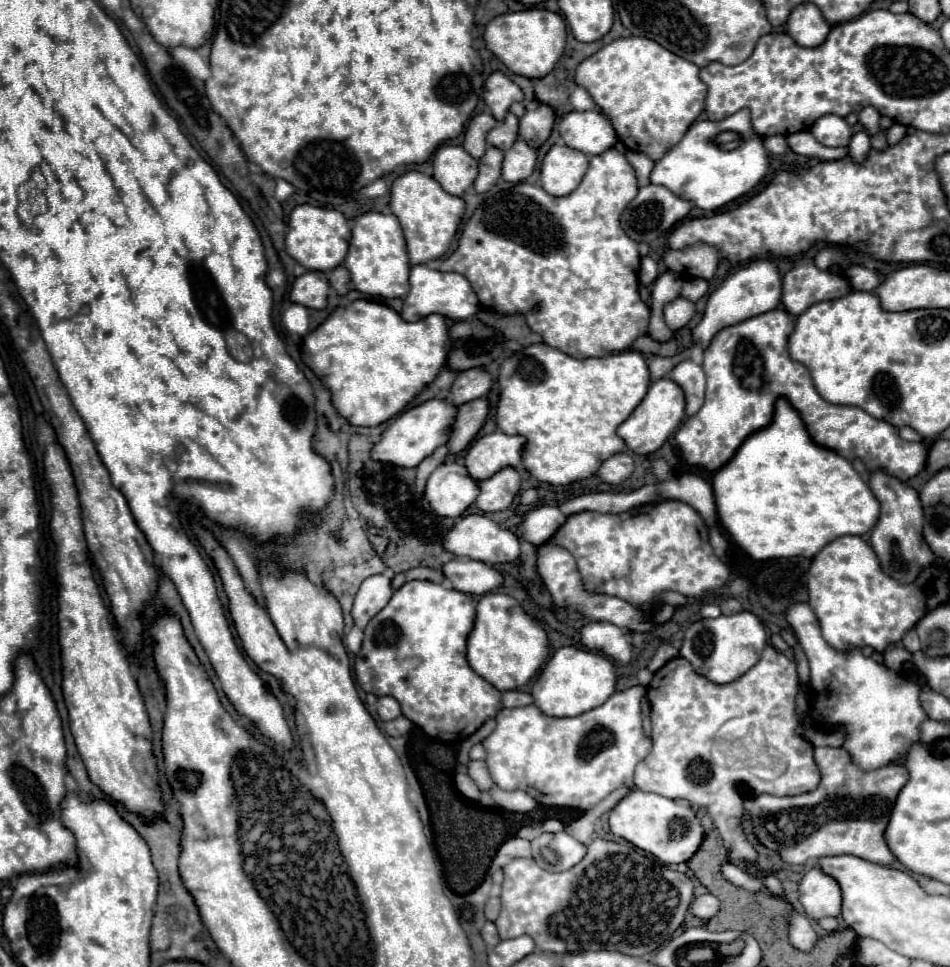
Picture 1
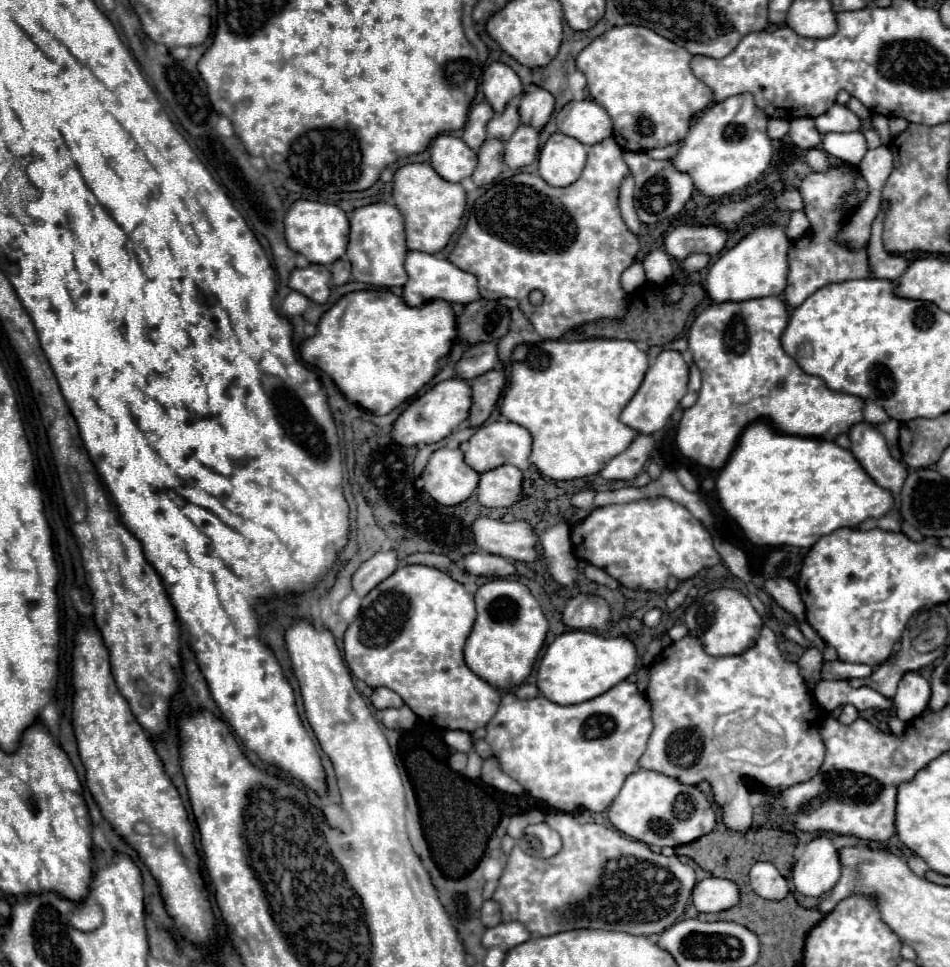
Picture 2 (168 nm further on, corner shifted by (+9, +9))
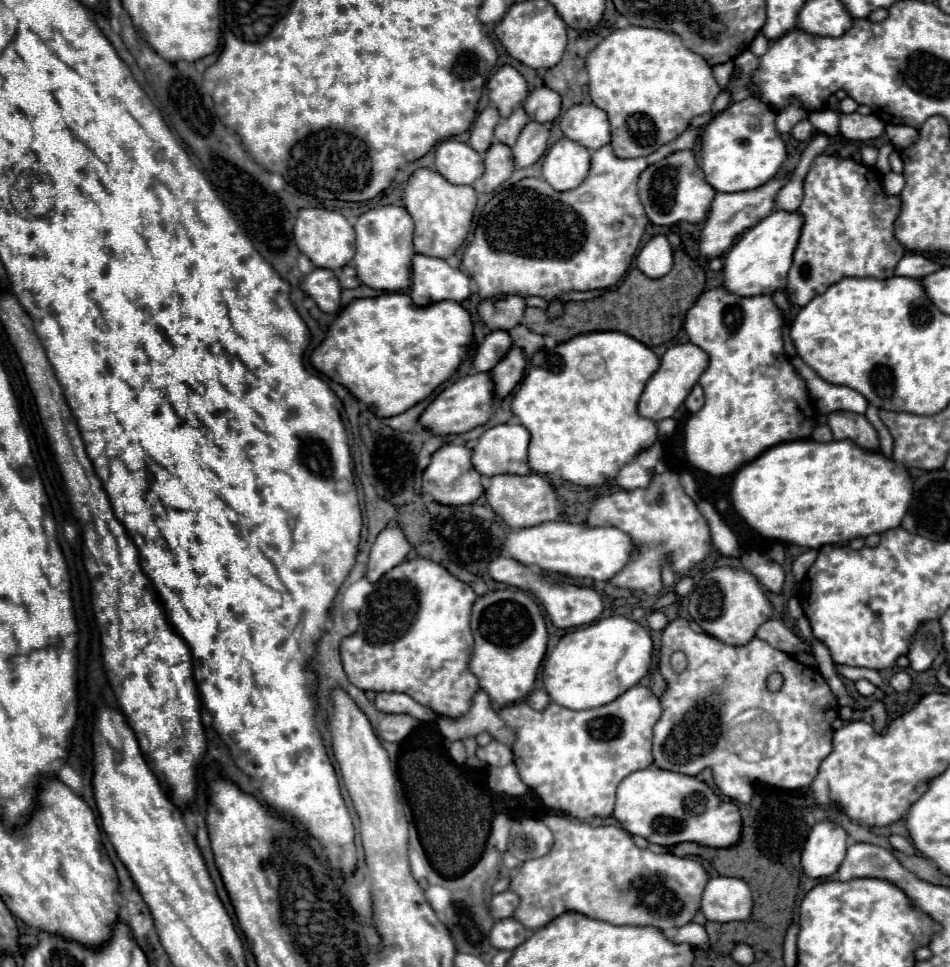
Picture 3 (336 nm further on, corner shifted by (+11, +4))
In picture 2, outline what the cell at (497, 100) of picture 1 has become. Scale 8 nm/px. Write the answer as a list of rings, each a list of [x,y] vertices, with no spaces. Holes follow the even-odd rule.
[[[491,63],[485,69],[481,87],[483,87],[485,99],[489,101],[489,105],[493,107],[495,113],[501,113],[505,109],[507,101],[523,91],[517,73],[503,63]]]

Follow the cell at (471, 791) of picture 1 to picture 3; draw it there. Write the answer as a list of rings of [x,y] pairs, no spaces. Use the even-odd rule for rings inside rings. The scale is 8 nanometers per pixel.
[[[455,740],[451,746],[449,746],[449,754],[451,758],[457,762],[457,764],[463,764],[465,758],[467,758],[467,752],[465,752],[465,744],[461,740]]]

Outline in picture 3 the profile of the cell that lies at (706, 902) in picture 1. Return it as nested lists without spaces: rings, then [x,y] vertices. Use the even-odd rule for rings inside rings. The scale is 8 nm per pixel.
[[[717,876],[705,886],[701,912],[707,920],[733,922],[747,920],[751,916],[753,898],[747,882],[739,878]]]

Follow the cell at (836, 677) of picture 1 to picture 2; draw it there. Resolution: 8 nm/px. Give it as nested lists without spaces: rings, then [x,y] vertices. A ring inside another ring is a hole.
[[[779,577],[779,579],[773,579],[773,581],[767,581],[765,583],[765,591],[775,599],[775,603],[779,607],[783,607],[787,613],[795,615],[795,619],[801,623],[805,621],[805,605],[799,597],[799,591],[797,591],[797,585],[791,581],[791,579],[785,579],[785,577]]]

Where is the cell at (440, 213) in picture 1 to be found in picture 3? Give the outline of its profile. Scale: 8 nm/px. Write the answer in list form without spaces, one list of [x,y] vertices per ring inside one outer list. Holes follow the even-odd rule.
[[[419,168],[407,182],[405,188],[405,208],[415,220],[415,252],[425,256],[437,256],[437,258],[449,258],[453,256],[461,244],[465,242],[471,224],[473,214],[477,208],[477,194],[473,186],[455,186],[447,182],[439,172],[433,172],[429,168]]]

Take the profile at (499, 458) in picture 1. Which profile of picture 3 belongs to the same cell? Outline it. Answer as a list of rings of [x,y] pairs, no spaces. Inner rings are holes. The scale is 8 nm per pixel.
[[[501,424],[485,430],[473,448],[473,466],[483,476],[529,474],[529,430],[521,424]]]

